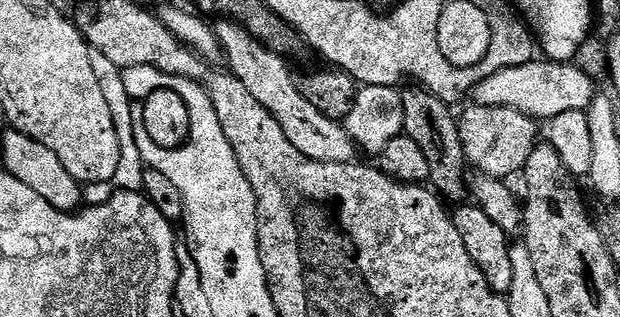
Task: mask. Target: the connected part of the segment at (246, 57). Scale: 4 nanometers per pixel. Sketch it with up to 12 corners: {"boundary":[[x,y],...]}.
{"boundary":[[240,23],[216,24],[228,70],[324,163],[359,148],[303,97],[282,56]]}

